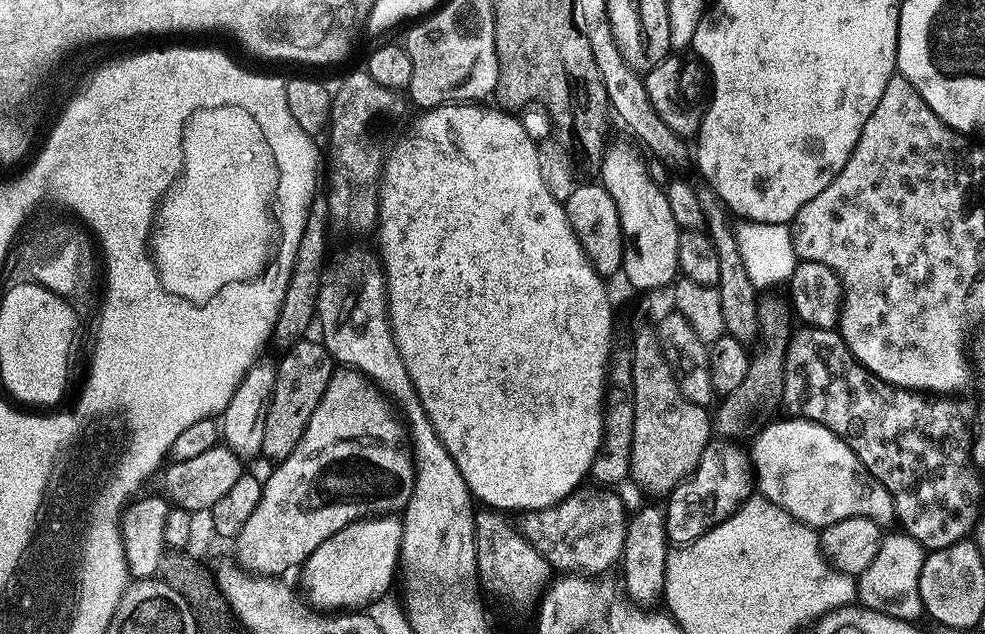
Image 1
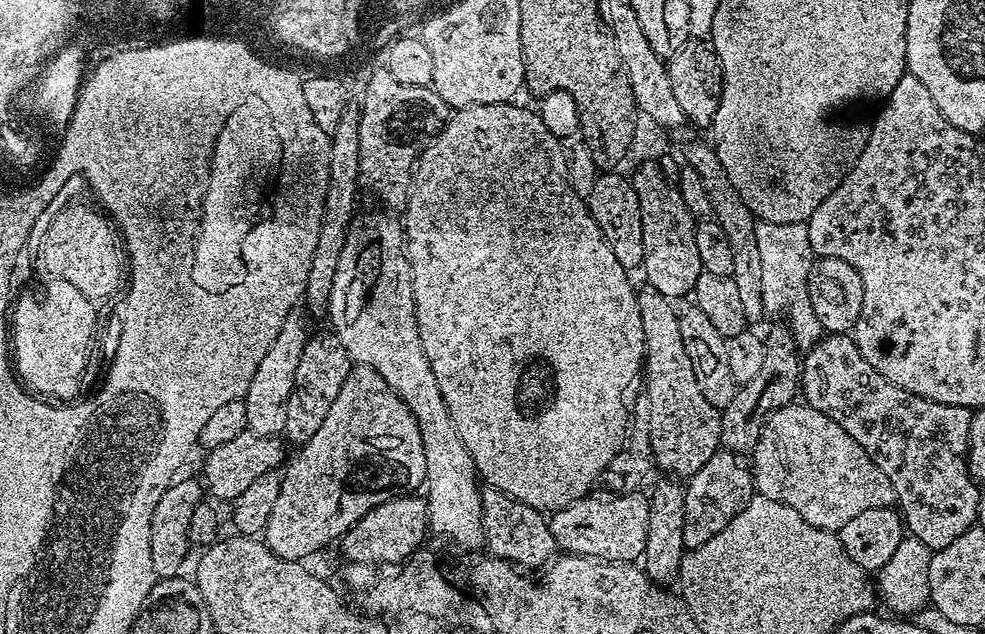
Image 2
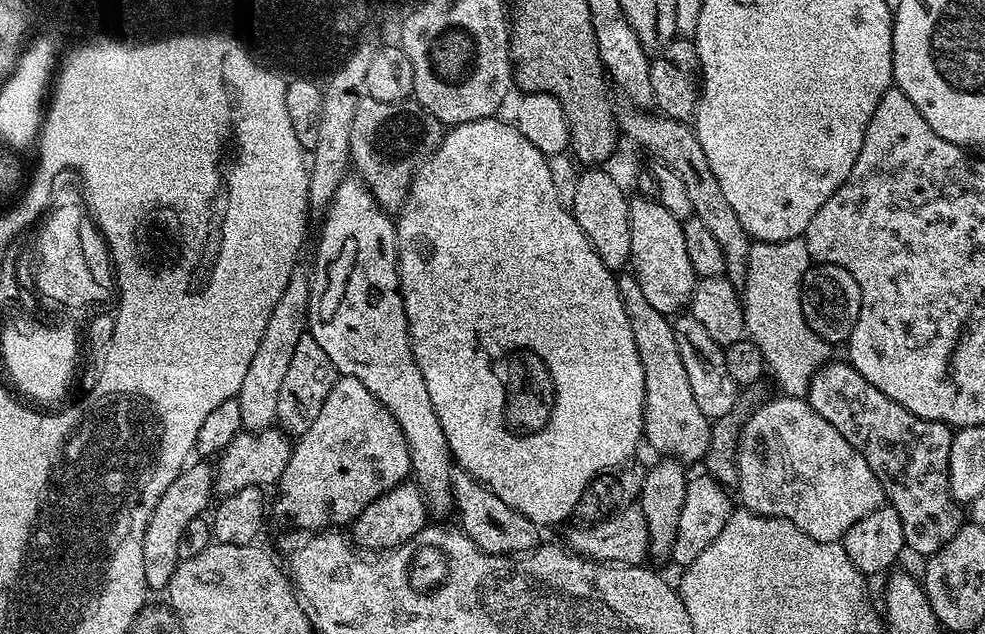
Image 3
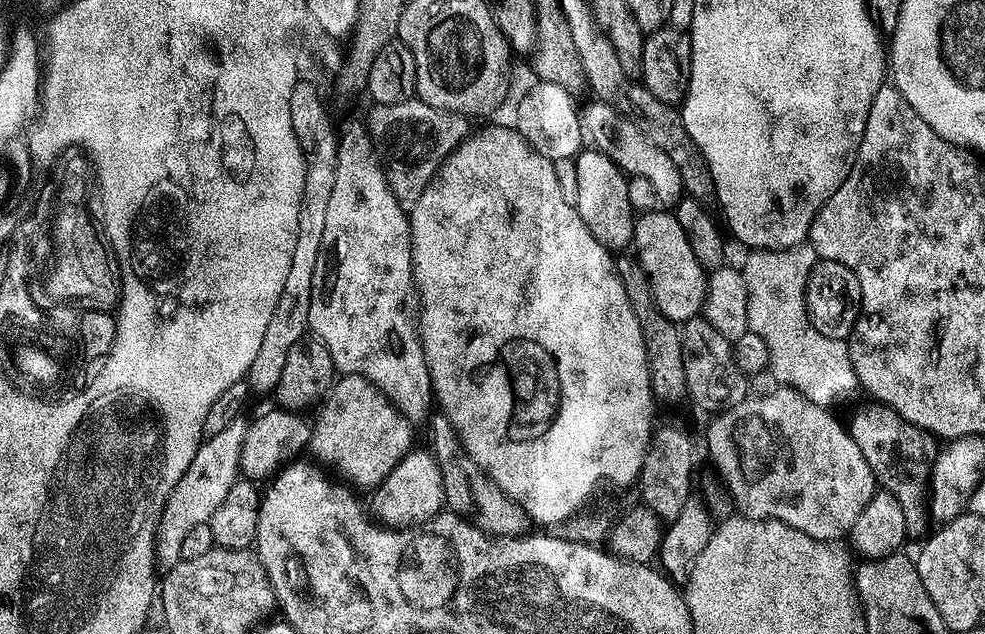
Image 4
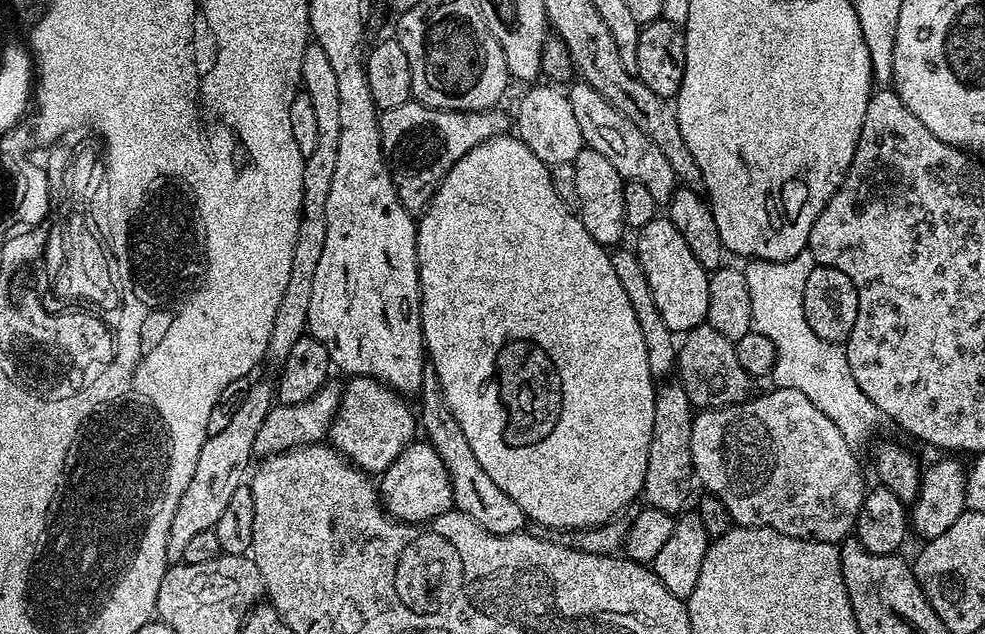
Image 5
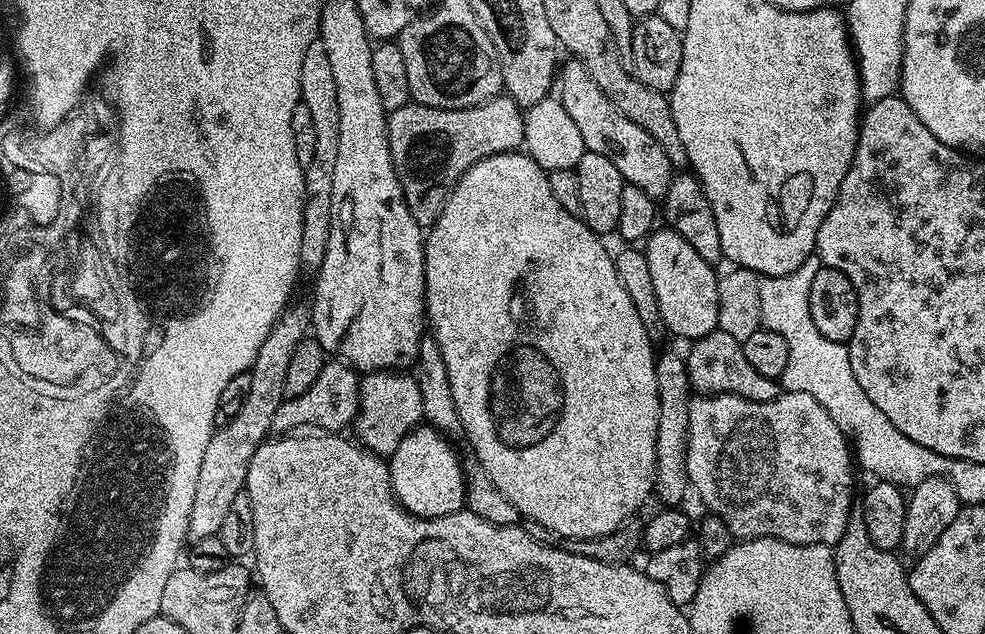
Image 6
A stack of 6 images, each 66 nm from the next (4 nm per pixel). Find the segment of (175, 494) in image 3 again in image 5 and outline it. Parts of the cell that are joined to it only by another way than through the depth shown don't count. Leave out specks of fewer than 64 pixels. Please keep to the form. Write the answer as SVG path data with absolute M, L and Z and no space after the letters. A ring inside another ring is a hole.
M253 383L240 405L236 407L236 413L230 418L226 430L221 430L220 433L209 436L204 441L202 450L198 454L198 466L194 466L194 476L190 478L190 482L174 510L174 518L170 522L169 561L179 561L183 557L180 555L195 542L196 536L202 535L203 532L208 534L213 531L219 516L229 505L234 490L238 489L245 479L244 467L247 466L248 459L253 459L252 447L256 431L258 426L262 426L266 414L273 407L273 385L271 383L269 385Z

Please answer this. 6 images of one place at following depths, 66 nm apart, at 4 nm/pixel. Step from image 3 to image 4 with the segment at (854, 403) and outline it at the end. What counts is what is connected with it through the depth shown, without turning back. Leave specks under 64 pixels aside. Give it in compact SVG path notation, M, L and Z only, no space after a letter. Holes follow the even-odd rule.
M879 402L867 403L853 414L852 421L847 421L848 432L854 442L858 442L858 450L862 450L862 458L866 458L870 470L876 475L877 485L898 498L898 506L902 506L902 515L906 517L908 536L923 537L929 531L930 481L932 461L938 451L937 441L931 432L911 424L892 408Z

